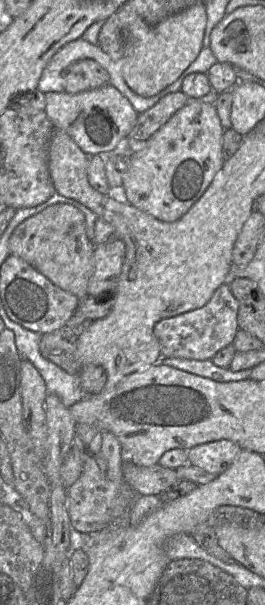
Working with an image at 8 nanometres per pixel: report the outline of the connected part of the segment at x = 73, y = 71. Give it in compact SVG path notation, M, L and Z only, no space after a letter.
M81 59L71 63L61 73L65 92L76 94L93 90L109 83L109 74L96 61Z

